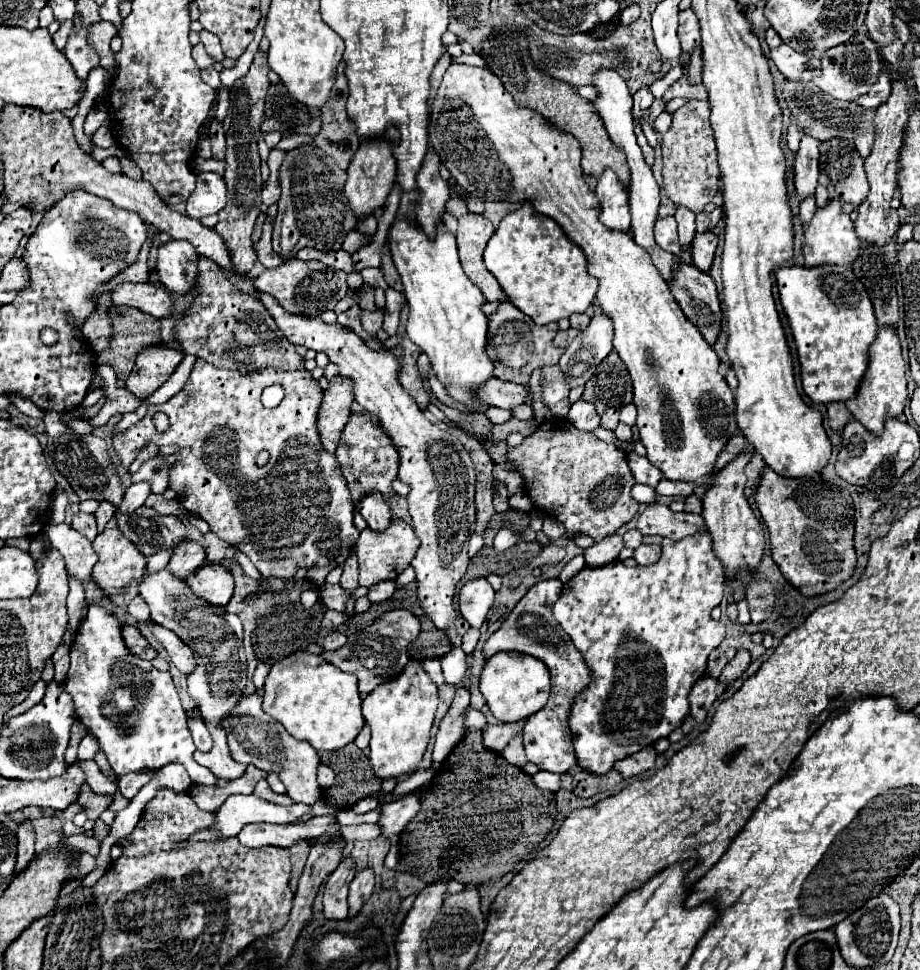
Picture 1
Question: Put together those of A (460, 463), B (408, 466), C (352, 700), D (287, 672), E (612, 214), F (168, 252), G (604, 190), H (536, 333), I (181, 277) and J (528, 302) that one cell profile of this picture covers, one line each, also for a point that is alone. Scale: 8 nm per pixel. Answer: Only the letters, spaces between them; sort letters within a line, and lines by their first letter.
A B
C D
E G
F I
H
J

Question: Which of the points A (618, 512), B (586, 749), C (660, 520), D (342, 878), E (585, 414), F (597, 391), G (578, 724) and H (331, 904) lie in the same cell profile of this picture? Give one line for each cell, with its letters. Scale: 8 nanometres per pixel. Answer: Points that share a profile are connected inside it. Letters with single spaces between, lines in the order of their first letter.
A
B G
C
D H
E
F

